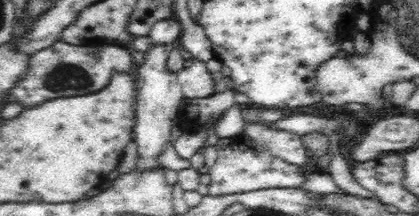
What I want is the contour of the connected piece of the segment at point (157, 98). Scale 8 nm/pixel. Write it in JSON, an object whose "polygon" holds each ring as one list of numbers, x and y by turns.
{"polygon":[[152,43,150,49,144,53,142,65,135,66,136,101,133,141,138,149,138,163,135,169,138,172,158,170,161,168,160,155,171,141,173,122,179,119,180,101,184,100,184,92,177,82,177,74,166,67,168,54,175,48,174,44]]}

